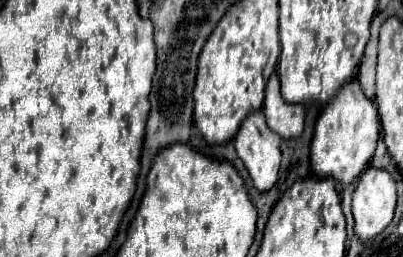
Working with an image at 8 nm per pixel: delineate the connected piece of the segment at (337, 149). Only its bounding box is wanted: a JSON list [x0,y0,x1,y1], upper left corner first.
[310,79,380,183]

